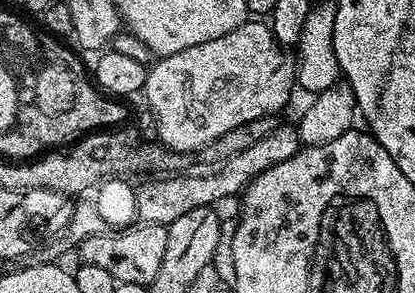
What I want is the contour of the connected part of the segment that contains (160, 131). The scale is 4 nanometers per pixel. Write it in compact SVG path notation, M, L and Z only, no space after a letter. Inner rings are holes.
M249 19L240 25L234 31L230 31L226 35L218 35L218 39L210 39L210 43L198 43L198 47L186 47L186 51L178 51L169 57L159 58L148 69L148 78L142 90L142 97L145 97L147 108L151 109L154 116L156 116L156 137L159 144L163 145L165 149L170 149L174 153L187 155L187 153L196 153L207 150L209 145L212 145L222 135L226 135L226 131L234 131L234 127L239 127L242 123L250 123L254 119L261 119L263 116L270 116L279 114L279 109L287 103L292 97L292 89L297 88L296 84L296 70L298 62L291 52L285 46L279 45L276 42L276 36L272 34L271 28L267 24L264 25L260 19Z

